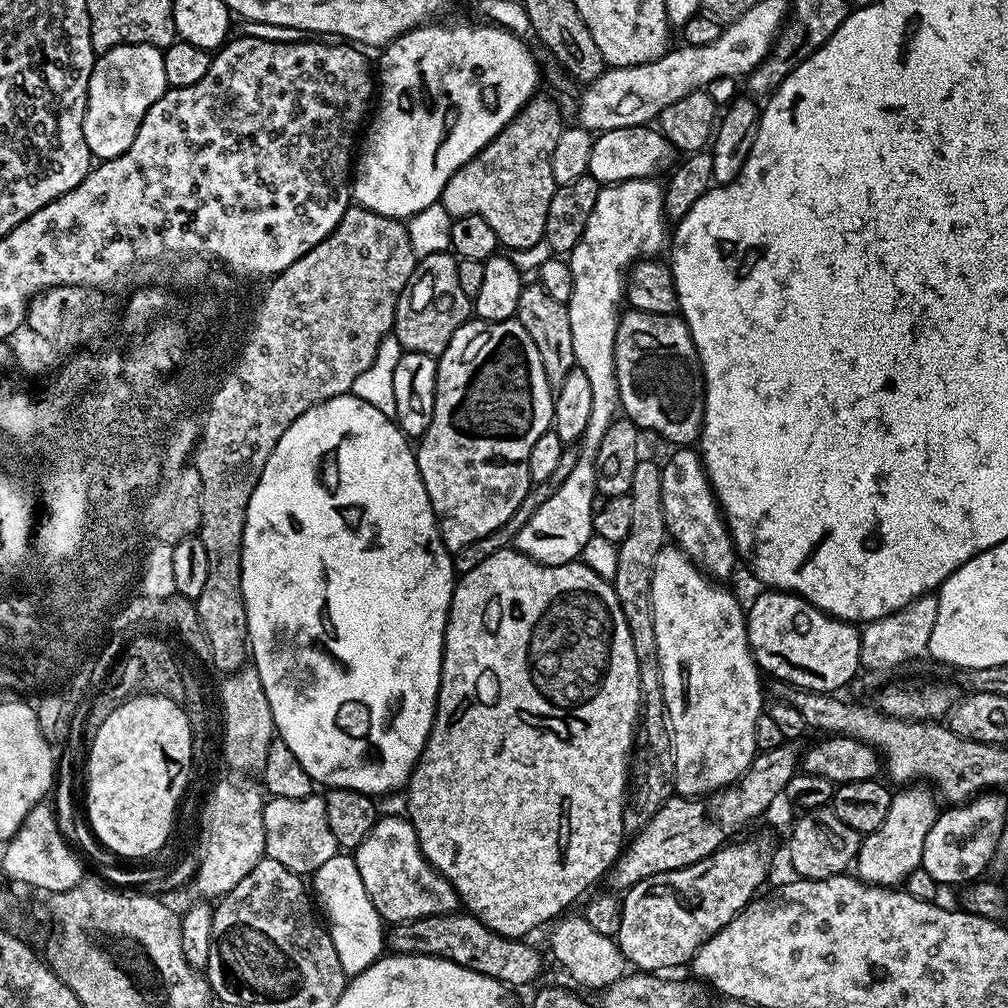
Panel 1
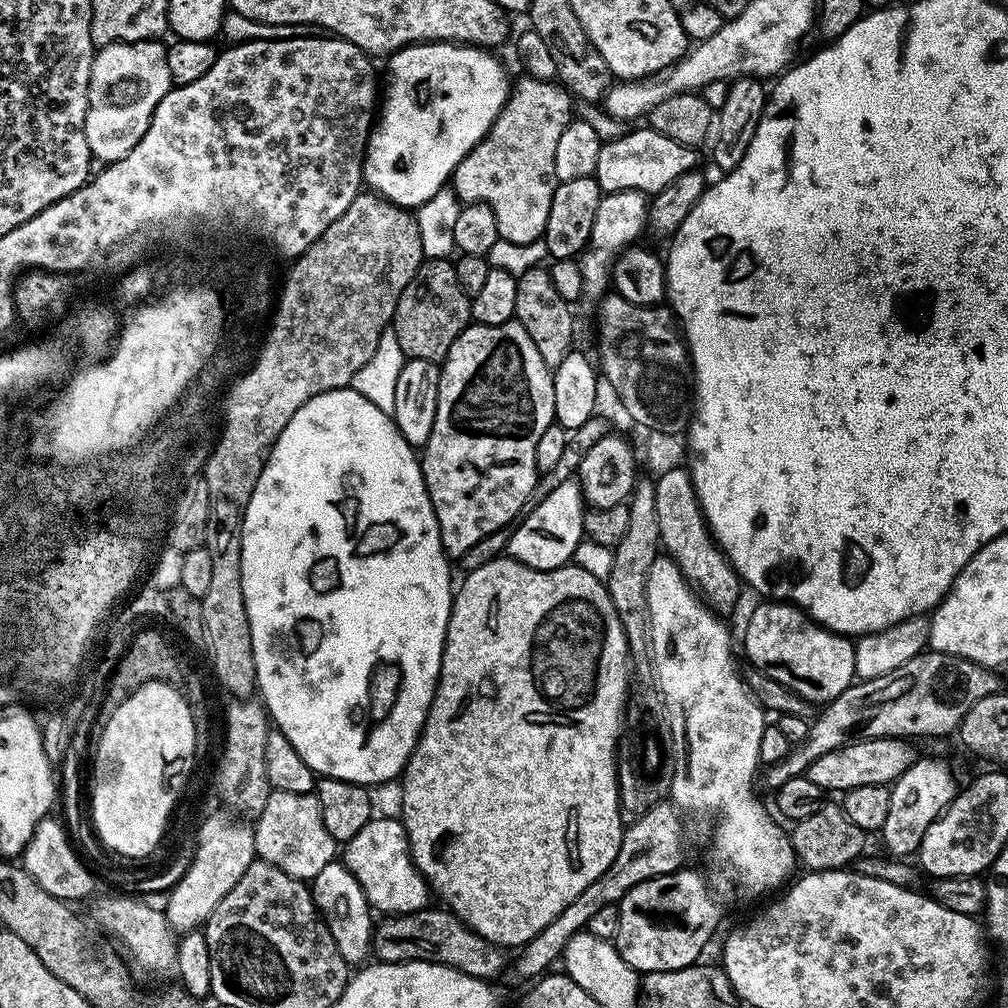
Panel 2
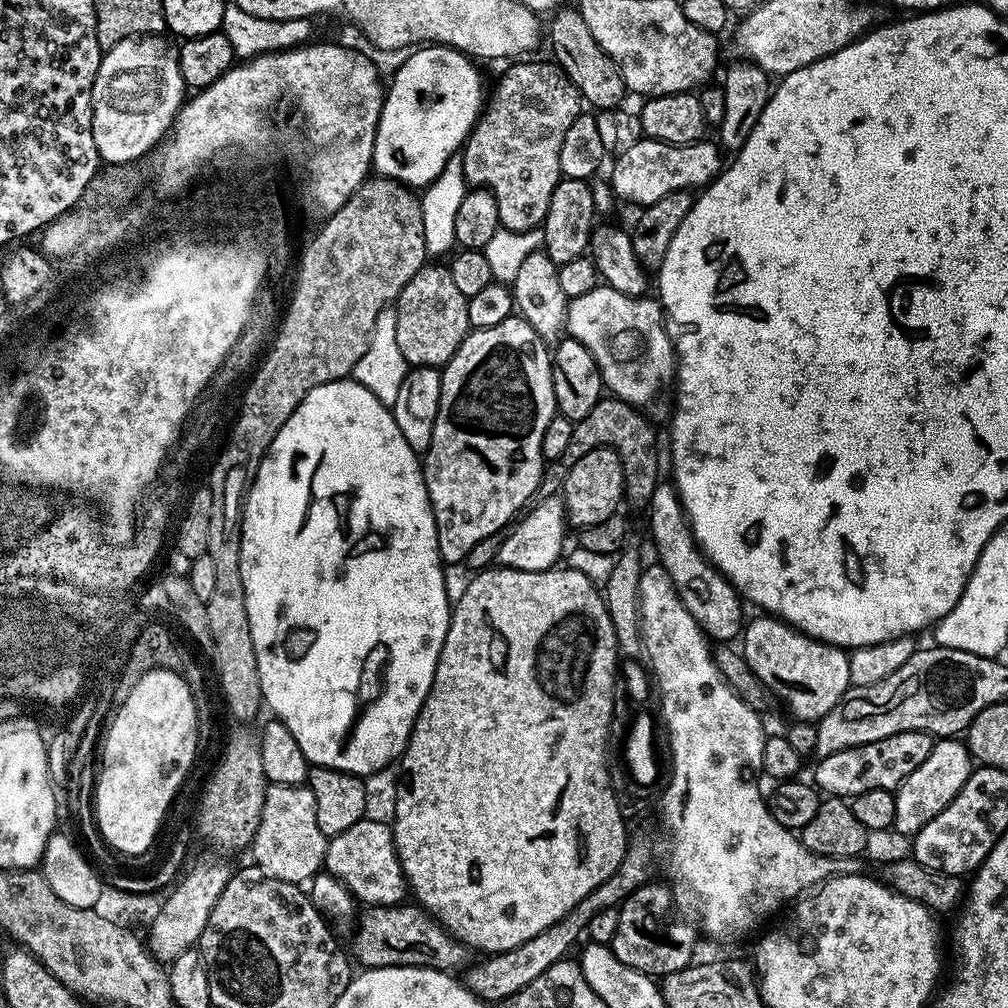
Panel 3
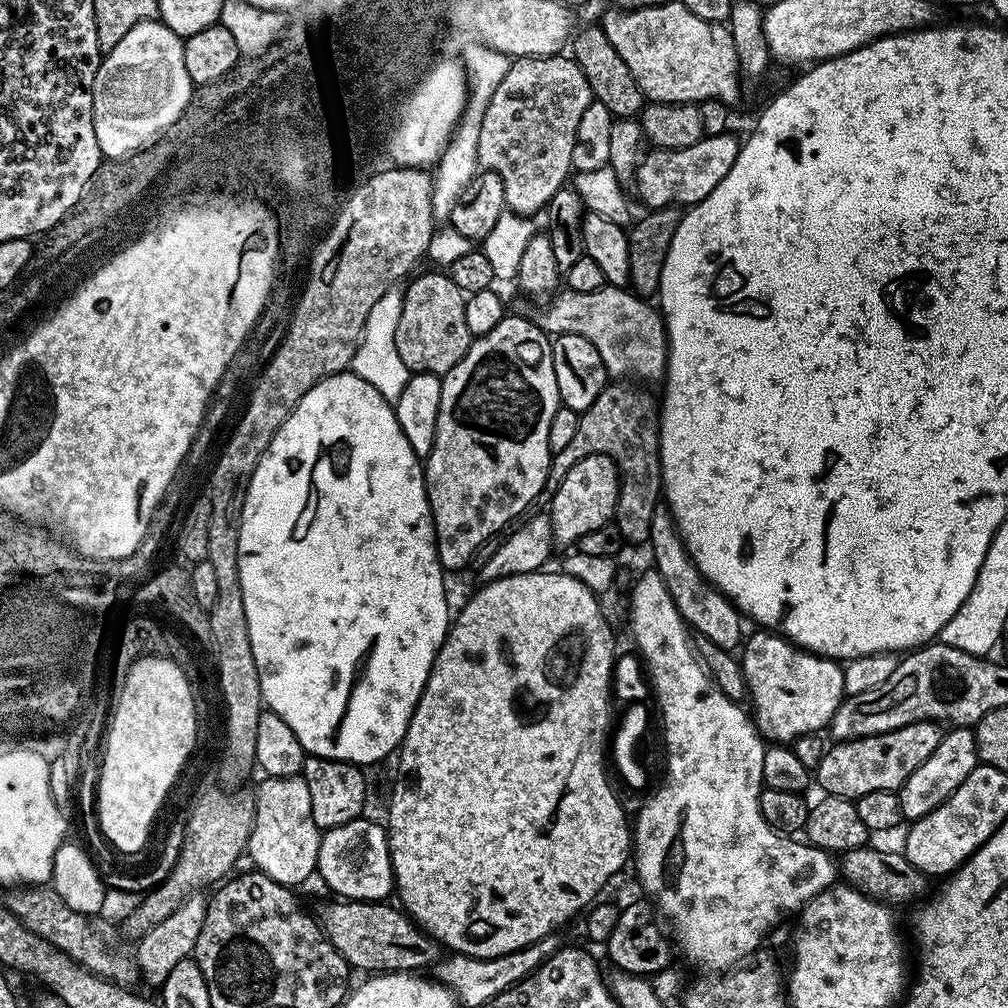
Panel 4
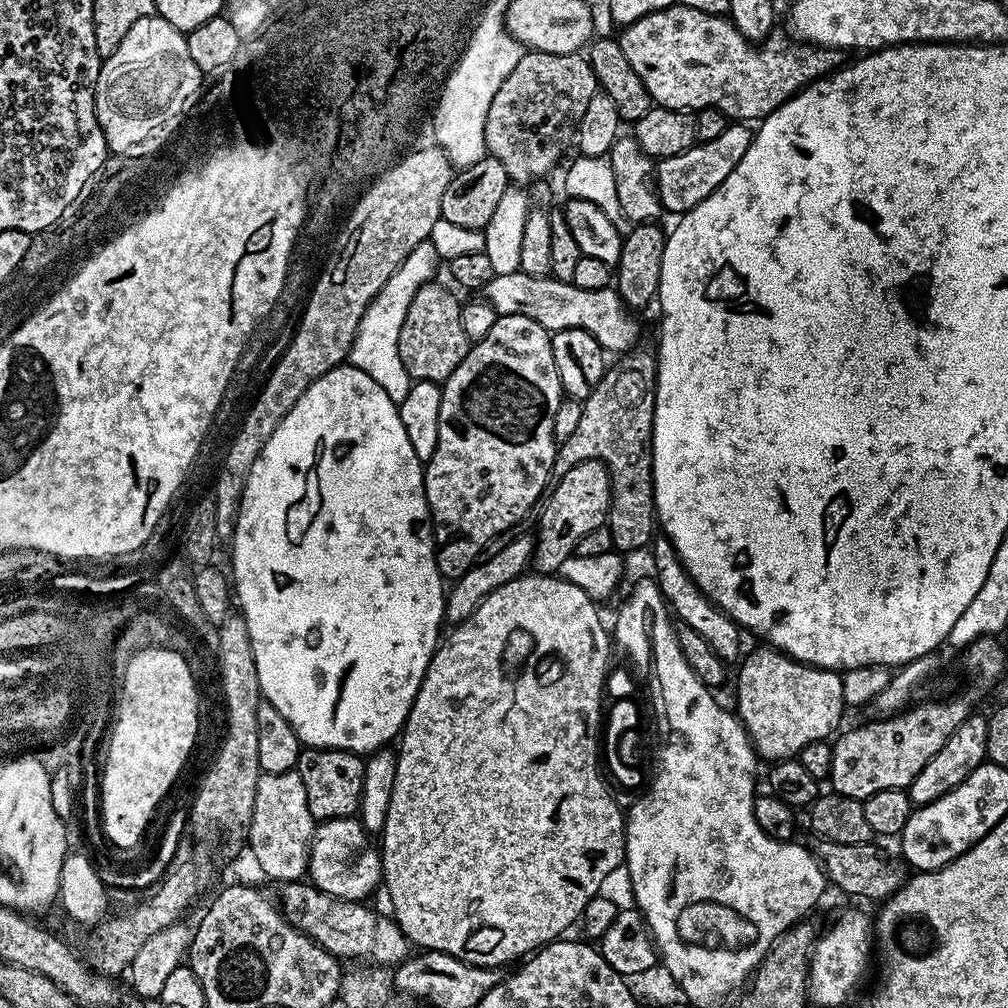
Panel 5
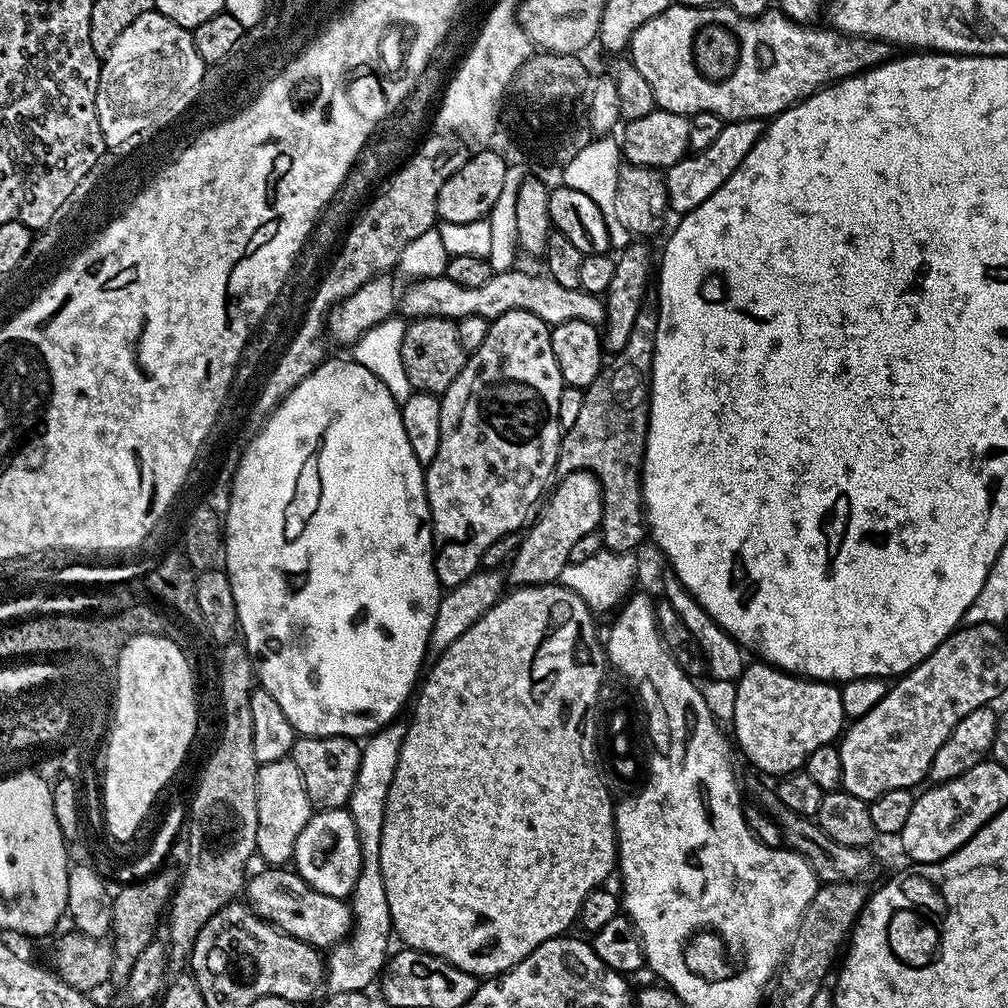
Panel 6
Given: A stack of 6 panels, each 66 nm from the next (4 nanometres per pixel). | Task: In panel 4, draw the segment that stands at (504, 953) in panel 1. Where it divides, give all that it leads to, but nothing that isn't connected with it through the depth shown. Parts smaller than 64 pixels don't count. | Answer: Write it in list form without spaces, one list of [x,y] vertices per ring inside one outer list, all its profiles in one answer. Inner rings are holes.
[[[332,898],[329,904],[315,909],[314,915],[327,934],[328,941],[353,969],[361,968],[364,974],[431,969],[441,959],[441,945],[407,912],[399,907],[391,908],[390,905],[388,902]]]

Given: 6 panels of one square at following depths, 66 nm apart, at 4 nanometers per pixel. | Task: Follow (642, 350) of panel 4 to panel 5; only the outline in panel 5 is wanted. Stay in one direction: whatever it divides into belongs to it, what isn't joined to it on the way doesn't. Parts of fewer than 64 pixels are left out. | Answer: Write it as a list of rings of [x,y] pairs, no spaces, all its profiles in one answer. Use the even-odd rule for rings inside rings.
[[[517,271],[510,274],[498,274],[492,281],[482,290],[483,299],[492,305],[497,316],[525,316],[526,318],[534,318],[534,322],[538,322],[549,333],[561,332],[562,330],[570,330],[577,328],[578,330],[586,330],[604,347],[605,353],[623,354],[635,347],[640,336],[640,328],[636,325],[633,313],[627,304],[622,302],[622,298],[616,293],[615,287],[609,286],[602,290],[582,290],[573,284],[567,284],[561,280],[552,279],[551,275],[547,276],[531,276],[525,272]]]

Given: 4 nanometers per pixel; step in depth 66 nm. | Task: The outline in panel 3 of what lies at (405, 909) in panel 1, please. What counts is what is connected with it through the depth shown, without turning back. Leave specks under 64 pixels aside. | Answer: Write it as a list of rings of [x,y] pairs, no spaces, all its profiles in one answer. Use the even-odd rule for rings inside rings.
[[[365,818],[354,822],[350,830],[331,837],[324,855],[324,868],[327,875],[338,878],[352,891],[357,901],[364,906],[399,904],[406,896],[404,872],[396,857],[396,847],[392,841],[392,829],[380,820]]]

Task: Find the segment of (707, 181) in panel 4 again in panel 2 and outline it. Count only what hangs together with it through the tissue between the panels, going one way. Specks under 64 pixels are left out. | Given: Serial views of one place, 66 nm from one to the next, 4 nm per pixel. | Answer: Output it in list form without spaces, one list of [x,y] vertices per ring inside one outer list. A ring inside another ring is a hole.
[[[636,127],[614,140],[601,143],[598,150],[598,166],[594,173],[601,193],[635,190],[655,194],[670,182],[674,182],[674,178],[679,178],[681,174],[693,171],[697,167],[697,149],[682,146],[674,142],[674,138],[666,138],[666,134],[658,134],[650,127],[634,128]]]

